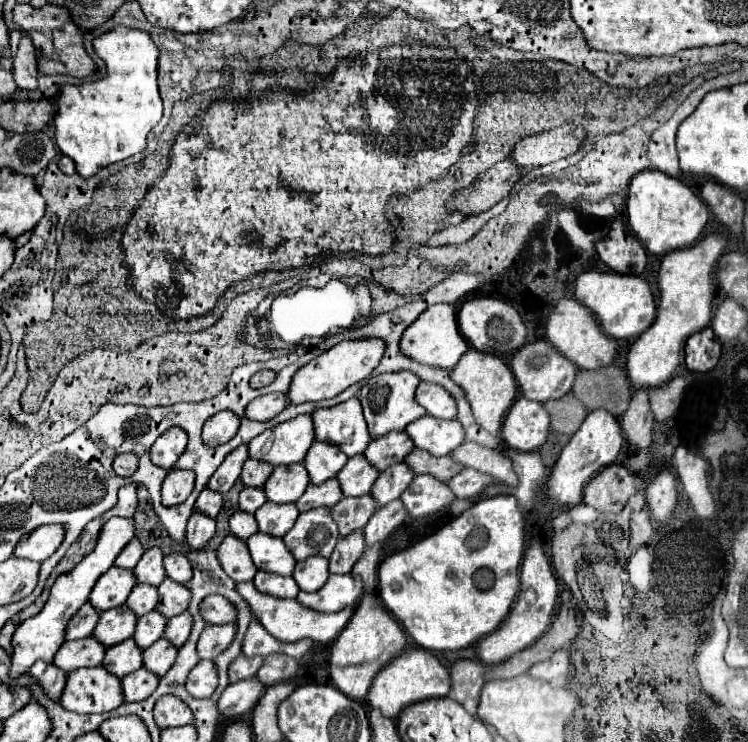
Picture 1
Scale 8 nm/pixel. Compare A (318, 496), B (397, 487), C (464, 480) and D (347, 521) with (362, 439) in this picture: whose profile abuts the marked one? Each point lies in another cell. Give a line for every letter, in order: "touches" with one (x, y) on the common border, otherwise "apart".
A: apart
B: apart
C: apart
D: apart

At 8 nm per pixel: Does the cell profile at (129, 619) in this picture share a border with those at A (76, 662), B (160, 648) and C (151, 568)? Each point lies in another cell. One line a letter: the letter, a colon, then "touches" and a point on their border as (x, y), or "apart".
A: touches (98, 640)
B: apart
C: apart

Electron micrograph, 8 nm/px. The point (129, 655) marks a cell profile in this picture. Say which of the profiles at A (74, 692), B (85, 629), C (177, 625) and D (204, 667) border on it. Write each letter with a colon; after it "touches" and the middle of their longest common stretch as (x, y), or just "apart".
A: touches (110, 673)
B: apart
C: apart
D: apart

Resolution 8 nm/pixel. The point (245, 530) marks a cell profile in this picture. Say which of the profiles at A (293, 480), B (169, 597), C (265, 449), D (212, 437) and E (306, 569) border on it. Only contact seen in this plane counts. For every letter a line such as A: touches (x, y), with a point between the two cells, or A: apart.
A: apart
B: apart
C: apart
D: apart
E: apart

